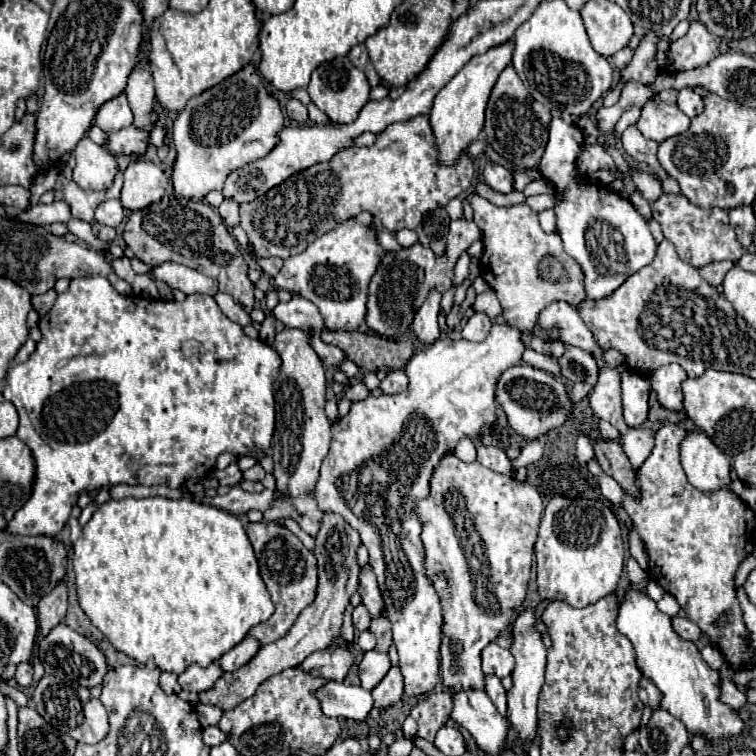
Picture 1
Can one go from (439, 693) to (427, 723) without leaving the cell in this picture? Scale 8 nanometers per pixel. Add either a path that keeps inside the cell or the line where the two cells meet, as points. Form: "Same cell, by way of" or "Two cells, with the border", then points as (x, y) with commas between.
Same cell, by way of (427, 707)

